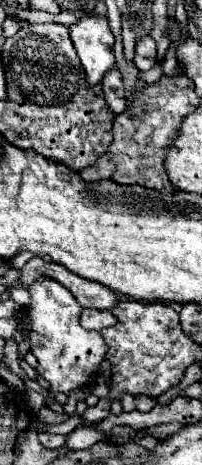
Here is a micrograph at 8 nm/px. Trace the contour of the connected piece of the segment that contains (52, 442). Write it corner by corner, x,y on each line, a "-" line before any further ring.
39,432
38,440
45,448
61,448
65,445
67,435
49,434
49,432

